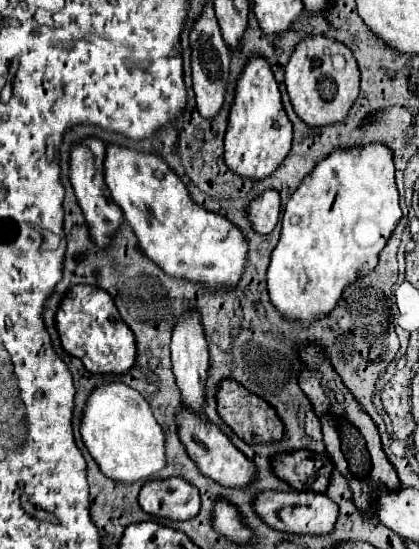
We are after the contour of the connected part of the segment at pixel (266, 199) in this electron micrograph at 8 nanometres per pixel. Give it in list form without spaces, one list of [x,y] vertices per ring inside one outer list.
[[[276,190],[264,192],[260,198],[250,202],[248,214],[254,230],[258,230],[260,234],[270,234],[280,214],[280,194]]]

